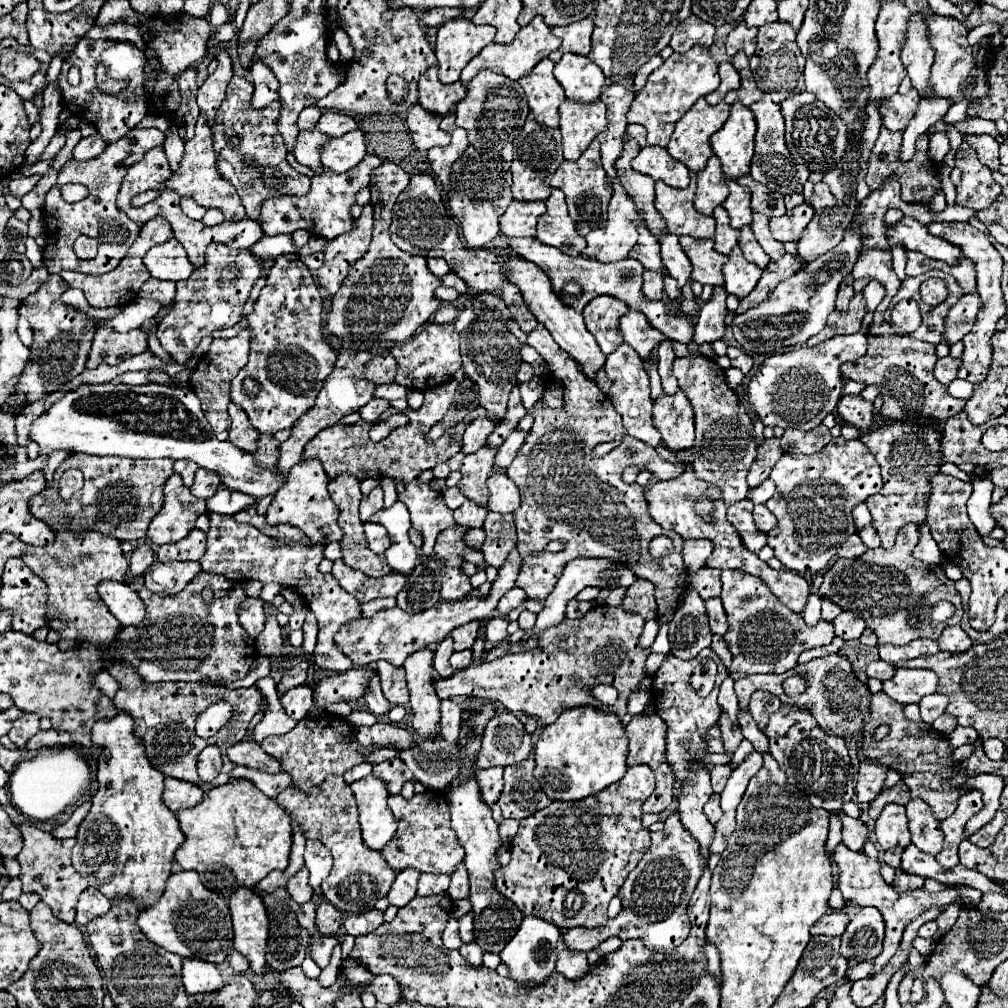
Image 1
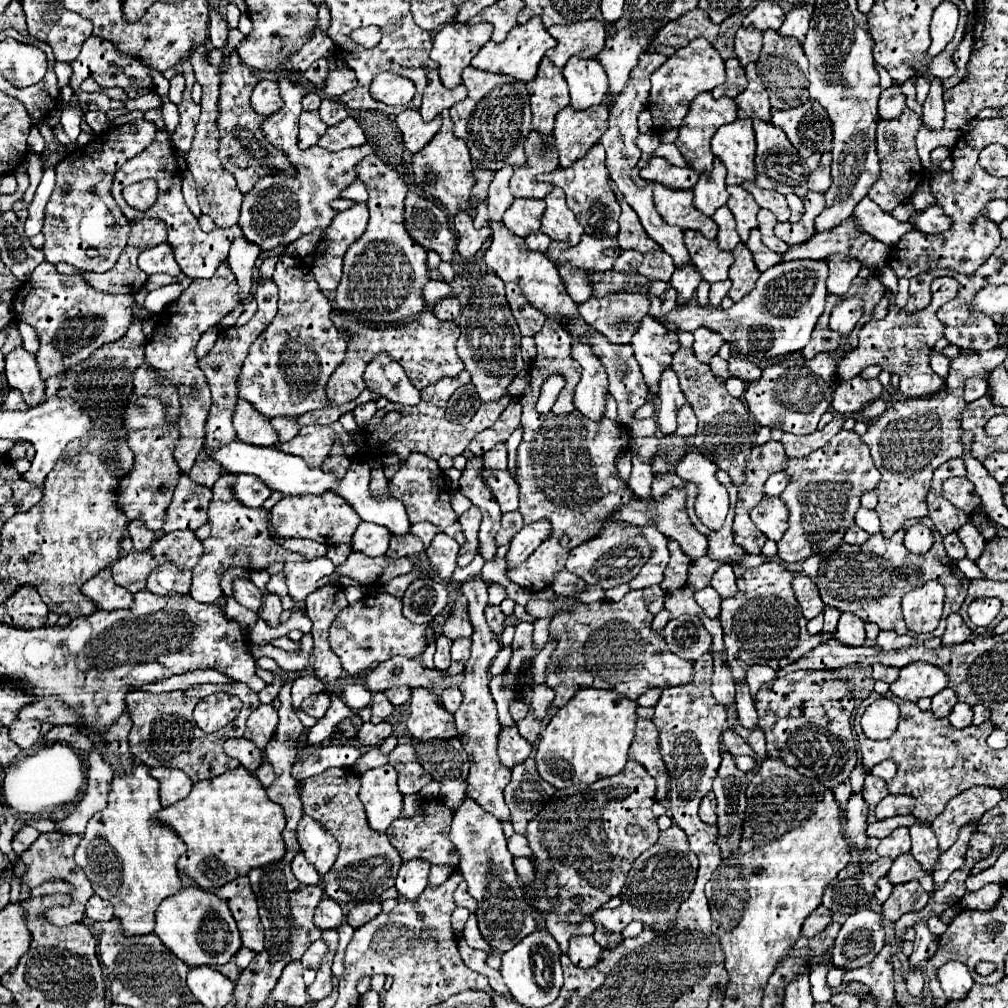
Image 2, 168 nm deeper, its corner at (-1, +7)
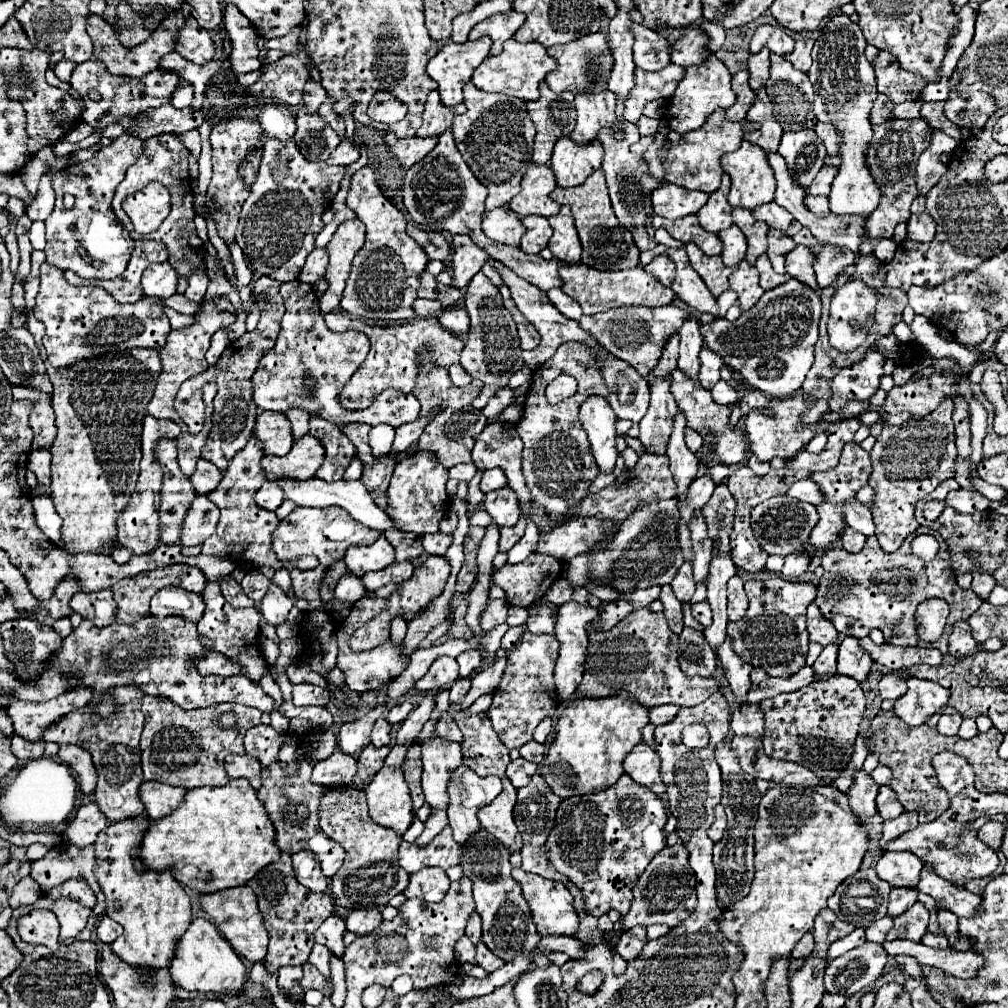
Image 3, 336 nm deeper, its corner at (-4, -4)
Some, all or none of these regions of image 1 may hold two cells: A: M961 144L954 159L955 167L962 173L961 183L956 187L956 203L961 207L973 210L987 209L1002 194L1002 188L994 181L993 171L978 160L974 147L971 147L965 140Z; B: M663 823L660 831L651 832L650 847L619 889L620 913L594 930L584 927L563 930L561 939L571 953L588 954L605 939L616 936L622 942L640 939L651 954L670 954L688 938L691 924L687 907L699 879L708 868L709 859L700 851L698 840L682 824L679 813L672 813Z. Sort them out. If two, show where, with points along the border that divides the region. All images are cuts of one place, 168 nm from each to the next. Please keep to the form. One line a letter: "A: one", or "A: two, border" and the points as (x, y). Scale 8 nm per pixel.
A: one
B: one

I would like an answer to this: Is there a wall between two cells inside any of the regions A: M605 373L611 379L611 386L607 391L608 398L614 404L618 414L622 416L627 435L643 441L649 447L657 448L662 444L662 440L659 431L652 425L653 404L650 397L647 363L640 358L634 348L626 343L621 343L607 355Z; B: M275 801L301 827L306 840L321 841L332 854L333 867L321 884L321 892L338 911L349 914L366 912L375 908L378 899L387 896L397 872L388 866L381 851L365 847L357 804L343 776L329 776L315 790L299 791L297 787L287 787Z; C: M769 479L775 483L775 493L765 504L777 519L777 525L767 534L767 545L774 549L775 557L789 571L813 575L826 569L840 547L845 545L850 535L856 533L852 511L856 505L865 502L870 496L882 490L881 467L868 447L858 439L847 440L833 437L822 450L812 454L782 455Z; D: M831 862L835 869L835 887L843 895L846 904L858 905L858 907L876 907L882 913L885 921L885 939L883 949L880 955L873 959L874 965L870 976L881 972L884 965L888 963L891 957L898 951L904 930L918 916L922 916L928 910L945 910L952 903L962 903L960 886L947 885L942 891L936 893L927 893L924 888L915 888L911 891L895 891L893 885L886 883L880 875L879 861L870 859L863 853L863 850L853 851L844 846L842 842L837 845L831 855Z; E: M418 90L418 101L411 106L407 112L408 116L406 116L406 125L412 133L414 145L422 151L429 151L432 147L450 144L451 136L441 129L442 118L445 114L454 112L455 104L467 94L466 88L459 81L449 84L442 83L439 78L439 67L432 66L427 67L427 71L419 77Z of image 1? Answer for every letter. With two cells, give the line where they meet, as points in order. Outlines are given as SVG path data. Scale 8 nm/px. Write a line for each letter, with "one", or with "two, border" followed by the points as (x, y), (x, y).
A: one
B: one
C: one
D: one
E: two, border (416, 102), (427, 110), (442, 116)

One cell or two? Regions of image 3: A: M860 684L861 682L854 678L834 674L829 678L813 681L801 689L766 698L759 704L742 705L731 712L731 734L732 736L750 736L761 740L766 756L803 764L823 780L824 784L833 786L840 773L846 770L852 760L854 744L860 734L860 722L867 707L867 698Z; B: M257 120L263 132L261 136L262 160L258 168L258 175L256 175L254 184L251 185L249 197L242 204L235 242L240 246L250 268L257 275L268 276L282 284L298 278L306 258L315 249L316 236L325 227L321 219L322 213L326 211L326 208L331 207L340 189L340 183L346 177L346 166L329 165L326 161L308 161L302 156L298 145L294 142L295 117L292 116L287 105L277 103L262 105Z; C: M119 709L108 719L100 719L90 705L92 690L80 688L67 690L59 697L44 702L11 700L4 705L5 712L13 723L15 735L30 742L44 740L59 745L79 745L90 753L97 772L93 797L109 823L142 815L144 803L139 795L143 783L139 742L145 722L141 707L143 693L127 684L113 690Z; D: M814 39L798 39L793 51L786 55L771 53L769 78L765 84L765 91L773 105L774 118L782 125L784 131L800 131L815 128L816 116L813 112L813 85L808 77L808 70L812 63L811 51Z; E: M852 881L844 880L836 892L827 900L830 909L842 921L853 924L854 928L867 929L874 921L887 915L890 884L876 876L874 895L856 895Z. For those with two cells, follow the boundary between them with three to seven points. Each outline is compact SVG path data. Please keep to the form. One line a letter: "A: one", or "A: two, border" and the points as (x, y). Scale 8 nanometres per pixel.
A: two, border (759, 704), (763, 718), (763, 735), (761, 739)
B: two, border (262, 135), (282, 141), (290, 137), (293, 138)
C: two, border (89, 705), (71, 710), (52, 722), (42, 732), (43, 739)
D: two, border (784, 55), (791, 64), (799, 70), (806, 72)
E: one

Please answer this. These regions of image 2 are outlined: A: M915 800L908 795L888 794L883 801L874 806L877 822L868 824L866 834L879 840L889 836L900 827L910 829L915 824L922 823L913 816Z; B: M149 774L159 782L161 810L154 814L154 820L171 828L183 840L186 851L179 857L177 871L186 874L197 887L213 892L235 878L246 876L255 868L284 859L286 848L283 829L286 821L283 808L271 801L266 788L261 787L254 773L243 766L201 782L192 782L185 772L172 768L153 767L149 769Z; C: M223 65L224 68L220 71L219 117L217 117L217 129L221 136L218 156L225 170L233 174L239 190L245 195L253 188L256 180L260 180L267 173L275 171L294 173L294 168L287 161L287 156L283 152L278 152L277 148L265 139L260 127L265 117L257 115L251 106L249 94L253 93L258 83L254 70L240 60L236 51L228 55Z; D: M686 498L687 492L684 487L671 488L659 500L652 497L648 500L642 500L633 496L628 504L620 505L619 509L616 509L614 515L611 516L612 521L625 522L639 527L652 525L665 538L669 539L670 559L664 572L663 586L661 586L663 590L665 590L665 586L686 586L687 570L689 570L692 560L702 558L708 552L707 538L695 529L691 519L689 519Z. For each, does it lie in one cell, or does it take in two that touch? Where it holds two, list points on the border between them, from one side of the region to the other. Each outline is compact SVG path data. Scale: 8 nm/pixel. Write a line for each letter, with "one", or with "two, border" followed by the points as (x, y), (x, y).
A: two, border (911, 814), (892, 815), (877, 821)
B: two, border (194, 782), (190, 787), (190, 792), (183, 799), (178, 799), (169, 805), (161, 807)
C: one
D: two, border (669, 540), (673, 539), (691, 561)

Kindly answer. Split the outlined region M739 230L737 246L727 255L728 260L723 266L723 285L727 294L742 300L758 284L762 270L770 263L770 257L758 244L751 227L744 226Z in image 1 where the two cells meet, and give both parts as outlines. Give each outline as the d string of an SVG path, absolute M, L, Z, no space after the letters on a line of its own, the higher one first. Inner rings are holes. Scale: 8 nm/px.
M744 226L744 228L740 228L739 230L740 236L737 246L742 249L745 259L748 259L751 263L755 263L760 269L764 270L768 263L770 263L770 257L766 255L764 249L758 244L751 227Z
M734 246L727 257L728 260L723 266L724 288L726 288L727 294L733 294L738 300L742 300L758 284L762 269L745 259L739 246Z

